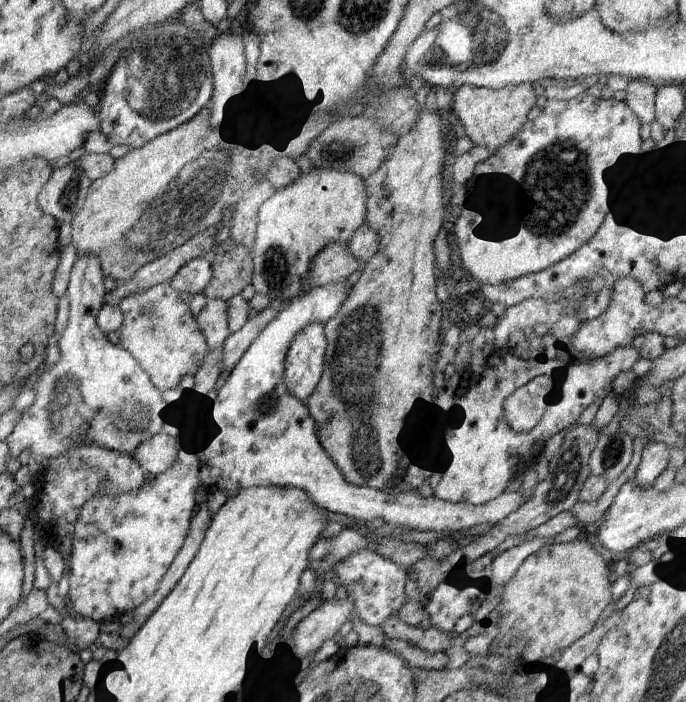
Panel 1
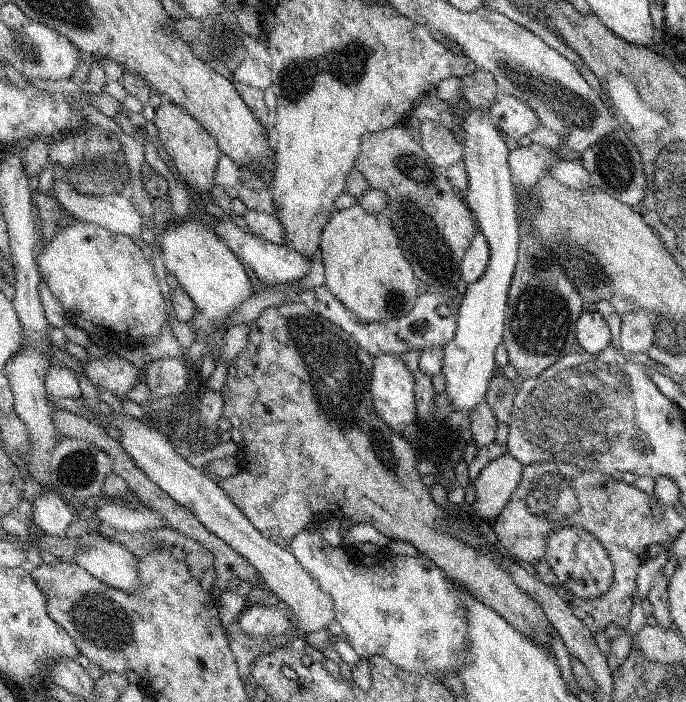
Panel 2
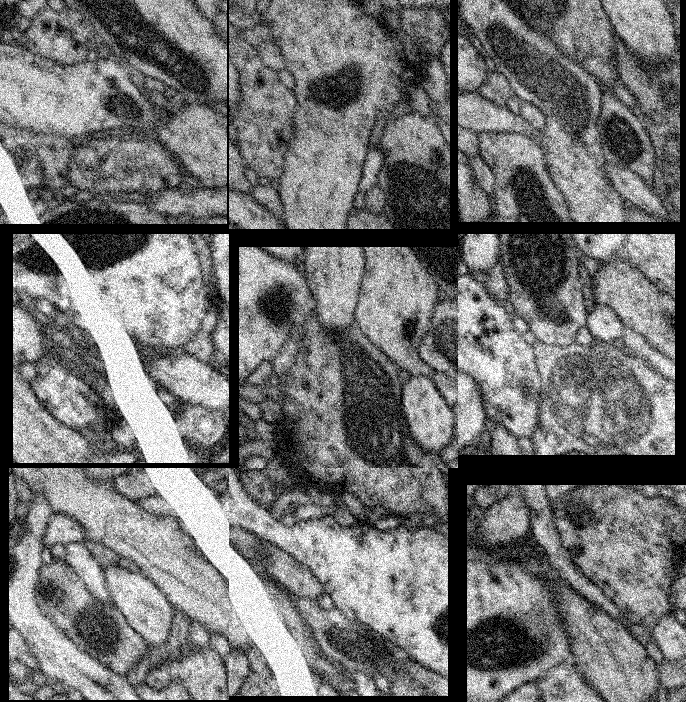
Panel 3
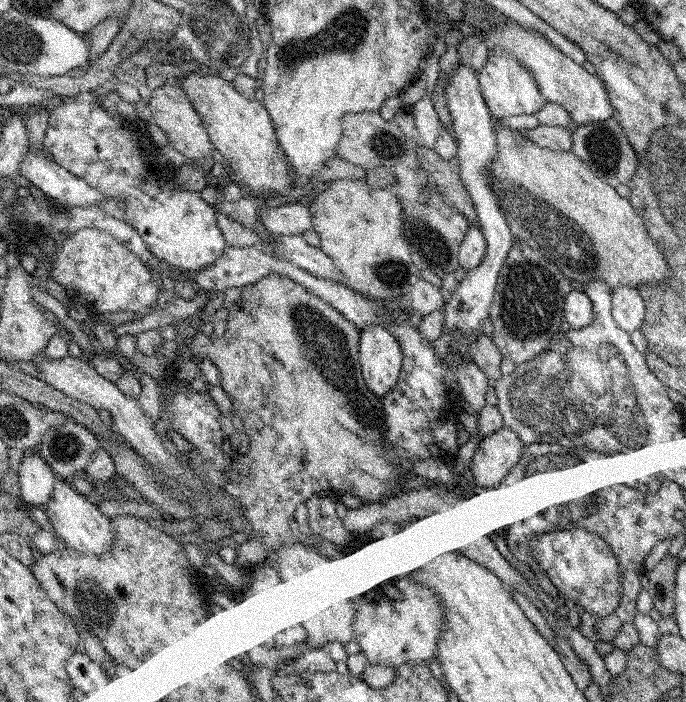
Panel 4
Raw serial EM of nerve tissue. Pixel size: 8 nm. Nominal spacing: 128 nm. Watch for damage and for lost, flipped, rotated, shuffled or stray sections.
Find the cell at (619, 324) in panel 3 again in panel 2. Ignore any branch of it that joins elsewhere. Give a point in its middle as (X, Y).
(592, 334)

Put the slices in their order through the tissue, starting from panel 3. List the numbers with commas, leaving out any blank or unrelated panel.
3, 2, 4, 1

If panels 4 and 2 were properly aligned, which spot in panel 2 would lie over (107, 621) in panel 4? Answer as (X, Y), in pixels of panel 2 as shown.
(113, 636)

